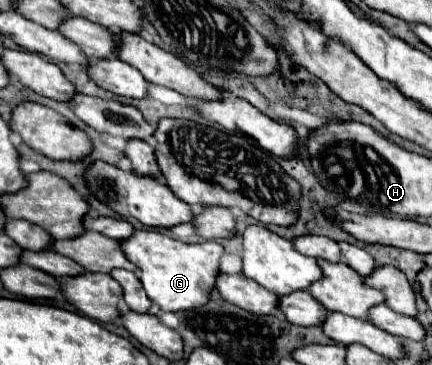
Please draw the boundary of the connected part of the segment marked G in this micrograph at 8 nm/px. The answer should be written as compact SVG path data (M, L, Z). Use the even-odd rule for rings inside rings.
M136 231L128 241L122 241L122 249L124 255L140 267L140 281L146 295L162 311L176 313L200 309L210 301L210 293L216 287L216 277L220 275L220 257L224 255L222 245L216 241L188 245L158 231Z

